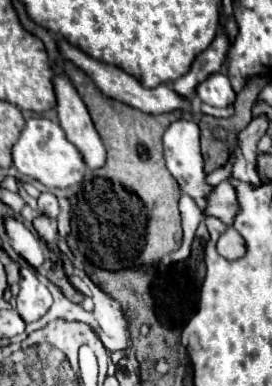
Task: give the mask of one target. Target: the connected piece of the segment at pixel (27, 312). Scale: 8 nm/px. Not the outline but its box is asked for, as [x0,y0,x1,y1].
[17,266,51,324]

